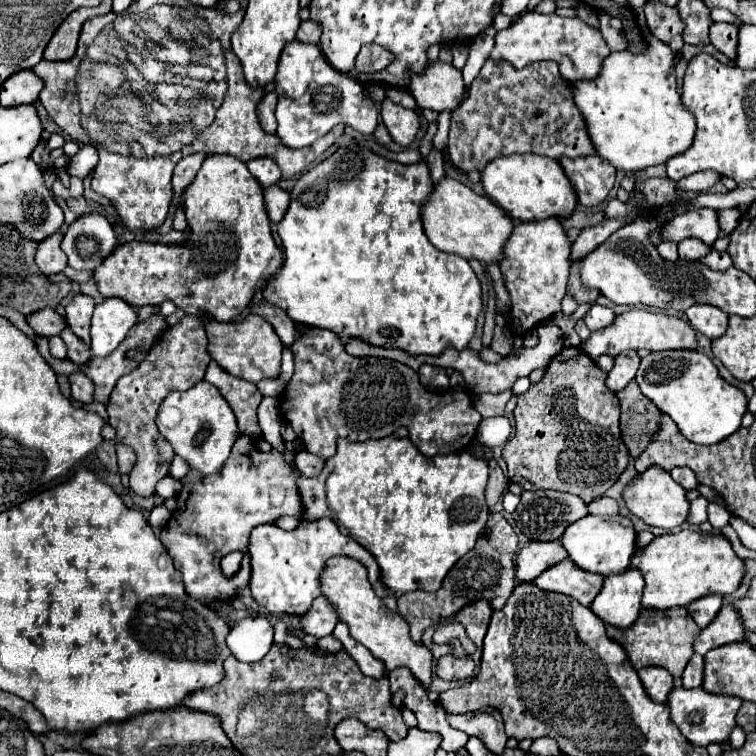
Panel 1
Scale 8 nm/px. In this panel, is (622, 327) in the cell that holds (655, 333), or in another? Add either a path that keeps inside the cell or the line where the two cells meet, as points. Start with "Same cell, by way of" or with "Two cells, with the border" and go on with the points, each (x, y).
Same cell, by way of (639, 329)

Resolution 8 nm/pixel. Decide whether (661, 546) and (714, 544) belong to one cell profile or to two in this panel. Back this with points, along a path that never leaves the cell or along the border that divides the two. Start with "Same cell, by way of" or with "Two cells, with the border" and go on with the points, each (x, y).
Same cell, by way of (715, 548)

